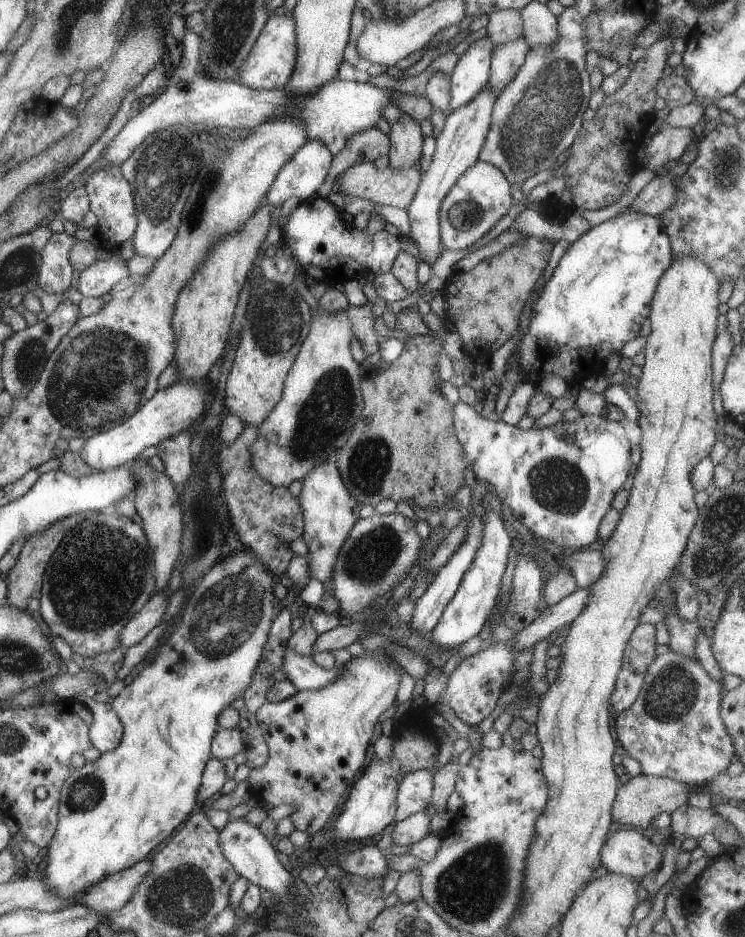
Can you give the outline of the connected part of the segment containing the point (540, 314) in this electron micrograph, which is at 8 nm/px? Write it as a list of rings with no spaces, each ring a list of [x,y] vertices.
[[[641,212],[617,213],[572,242],[539,290],[527,331],[517,344],[519,350],[515,357],[523,380],[537,383],[543,376],[562,376],[570,389],[583,385],[588,376],[602,374],[605,357],[610,352],[620,353],[625,342],[639,336],[639,328],[649,316],[659,276],[667,270],[672,259],[669,238],[659,216]]]

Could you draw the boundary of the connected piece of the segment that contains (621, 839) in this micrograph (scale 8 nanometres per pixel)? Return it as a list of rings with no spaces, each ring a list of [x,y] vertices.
[[[635,829],[617,830],[611,833],[609,837],[606,837],[601,850],[599,850],[600,866],[603,866],[607,873],[623,874],[627,878],[635,878],[639,881],[651,870],[659,868],[661,856],[657,846]]]

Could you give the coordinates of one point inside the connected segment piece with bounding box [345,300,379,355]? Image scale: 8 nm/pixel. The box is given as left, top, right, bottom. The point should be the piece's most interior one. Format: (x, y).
(361, 318)

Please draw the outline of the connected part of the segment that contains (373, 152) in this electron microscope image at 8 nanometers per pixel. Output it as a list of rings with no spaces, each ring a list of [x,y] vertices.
[[[367,128],[353,134],[351,138],[347,138],[345,146],[336,155],[332,155],[329,172],[316,190],[315,196],[326,199],[333,191],[335,180],[344,170],[354,164],[372,162],[379,156],[387,155],[388,148],[388,136],[378,128]]]

